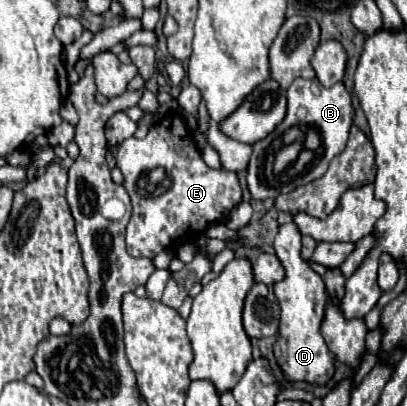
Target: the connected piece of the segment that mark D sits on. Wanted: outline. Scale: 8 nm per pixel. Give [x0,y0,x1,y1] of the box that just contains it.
[272,222,334,386]

